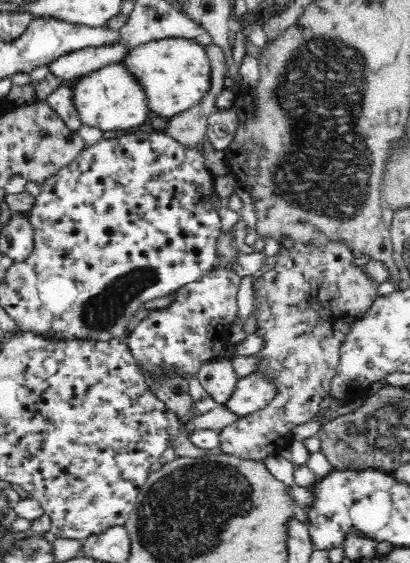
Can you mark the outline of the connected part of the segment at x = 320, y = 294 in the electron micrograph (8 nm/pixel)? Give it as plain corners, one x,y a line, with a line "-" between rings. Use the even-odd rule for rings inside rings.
295,241
289,249
281,245
276,256
275,268
256,280
253,294
254,308
259,311
257,331
265,337
265,348
255,354
259,358
255,370
273,377
279,385
279,392
266,407
243,416
219,432
220,450
248,461
262,461
269,454
279,453
293,441
291,430
319,412
319,403
331,390
332,378
336,376
340,344
346,330
367,312
377,298
378,283
365,273
363,267
352,264
353,258
342,244
330,243
312,248

